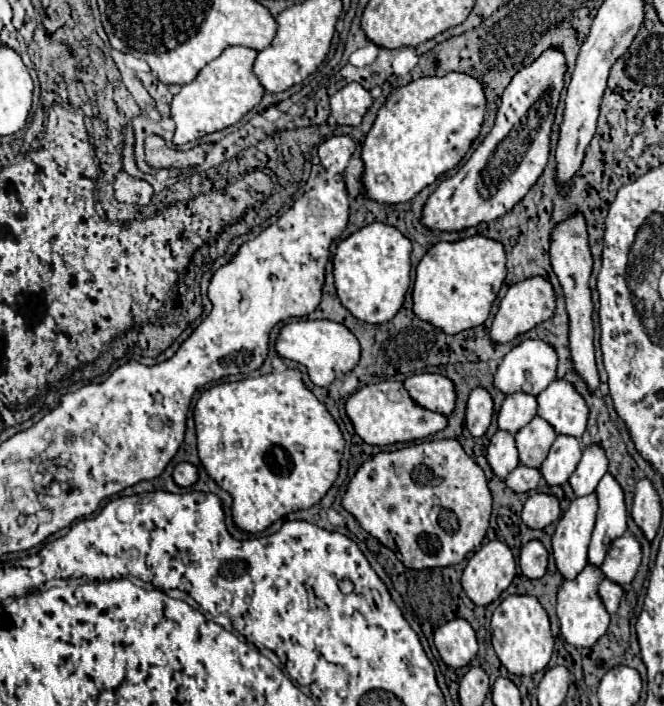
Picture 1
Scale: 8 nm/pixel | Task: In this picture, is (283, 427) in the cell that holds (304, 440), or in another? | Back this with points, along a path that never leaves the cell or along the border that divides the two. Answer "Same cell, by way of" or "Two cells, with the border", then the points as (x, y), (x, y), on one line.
Same cell, by way of (295, 433)

